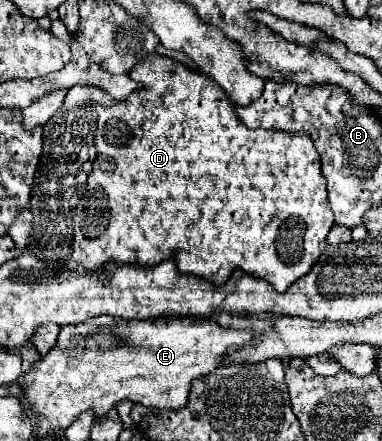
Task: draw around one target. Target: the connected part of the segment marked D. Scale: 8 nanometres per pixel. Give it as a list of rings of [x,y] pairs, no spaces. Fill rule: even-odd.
[[[151,53],[145,61],[141,61],[131,73],[135,81],[143,81],[143,89],[137,93],[131,93],[123,101],[111,101],[109,95],[101,93],[97,87],[73,87],[67,91],[67,97],[63,105],[57,109],[57,113],[43,125],[43,151],[41,161],[33,179],[33,191],[29,209],[33,213],[33,229],[29,233],[27,249],[37,255],[41,261],[61,261],[65,269],[75,271],[79,265],[89,271],[89,275],[97,275],[95,271],[101,271],[101,265],[105,265],[109,259],[117,265],[157,265],[161,261],[167,261],[175,257],[177,269],[187,275],[203,277],[205,281],[213,285],[225,285],[231,277],[231,273],[239,267],[243,273],[249,273],[257,279],[265,279],[267,283],[277,289],[277,293],[285,293],[289,285],[293,285],[297,279],[307,275],[311,267],[317,263],[317,259],[323,255],[327,243],[327,233],[335,225],[333,211],[327,203],[327,189],[325,189],[325,177],[321,175],[321,161],[319,153],[313,149],[313,141],[305,133],[285,133],[285,131],[265,131],[265,129],[247,129],[235,115],[233,105],[229,97],[225,97],[225,91],[209,77],[201,73],[193,73],[185,65],[163,57],[159,53]],[[281,229],[281,255],[275,245],[277,233]]]

